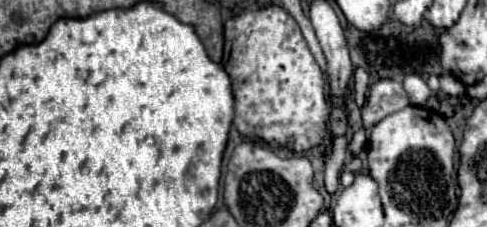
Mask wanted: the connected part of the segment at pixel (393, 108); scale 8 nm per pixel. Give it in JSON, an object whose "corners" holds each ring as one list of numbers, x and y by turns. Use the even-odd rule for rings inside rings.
{"corners":[[380,79,370,87,370,95,366,99,366,105,362,107,362,121,364,129,376,125,384,117,408,107,408,95,402,89,402,85,394,79]]}

